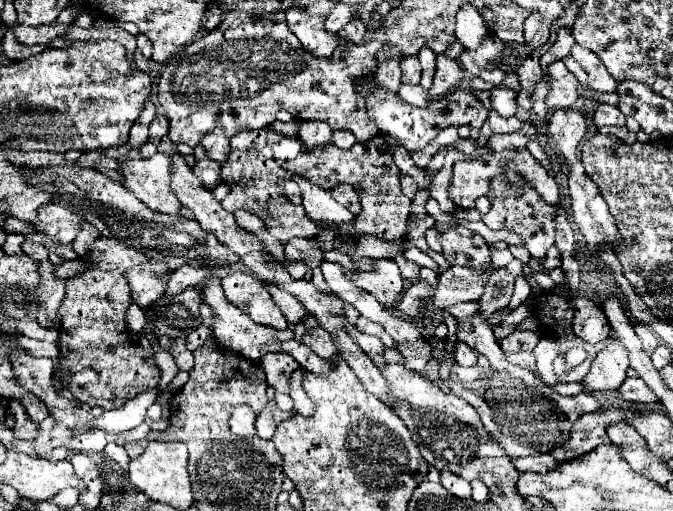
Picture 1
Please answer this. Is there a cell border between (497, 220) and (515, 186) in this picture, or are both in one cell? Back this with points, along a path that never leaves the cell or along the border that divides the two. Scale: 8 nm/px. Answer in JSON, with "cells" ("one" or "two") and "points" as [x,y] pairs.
{"cells":"one","points":[[500,199]]}

